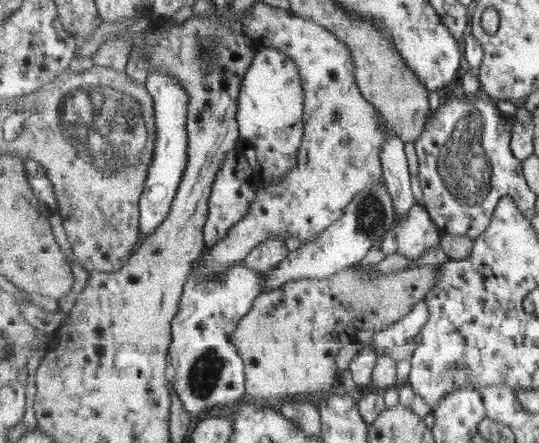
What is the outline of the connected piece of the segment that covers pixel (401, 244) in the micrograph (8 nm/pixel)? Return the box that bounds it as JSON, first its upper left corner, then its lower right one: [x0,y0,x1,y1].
[379,204,441,266]

